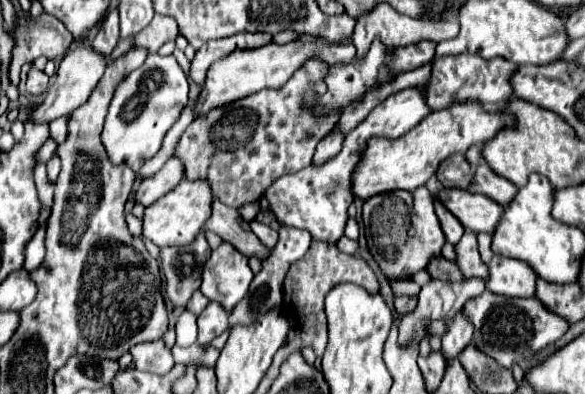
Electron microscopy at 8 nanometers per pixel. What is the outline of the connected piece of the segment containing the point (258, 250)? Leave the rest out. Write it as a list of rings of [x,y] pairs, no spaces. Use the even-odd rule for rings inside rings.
[[[219,200],[213,202],[213,214],[205,226],[207,226],[207,230],[221,236],[225,242],[231,242],[247,258],[255,256],[261,262],[265,262],[271,254],[271,248],[267,248],[263,242],[259,242],[259,238],[251,232],[249,224],[239,216],[239,212],[225,206]]]

